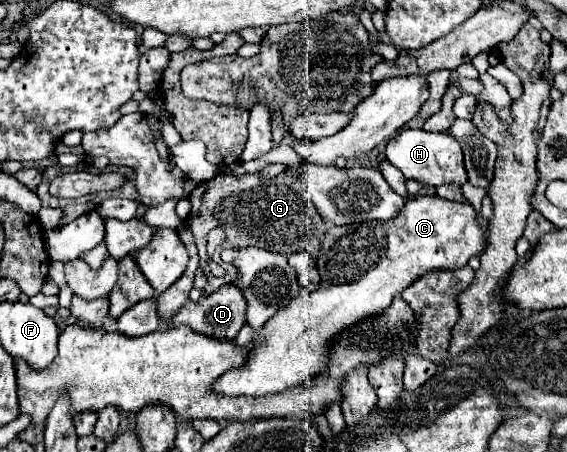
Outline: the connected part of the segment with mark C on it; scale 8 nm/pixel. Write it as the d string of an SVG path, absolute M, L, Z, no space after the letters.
M415 196L409 198L403 206L403 210L389 222L361 222L361 224L349 224L349 226L333 226L321 244L317 268L321 272L321 284L315 292L301 290L295 300L289 302L259 334L259 338L253 342L253 352L249 362L239 370L229 370L219 378L219 382L213 386L215 392L227 394L227 396L265 396L265 394L277 394L291 386L297 386L305 382L307 378L319 374L323 370L323 362L327 362L327 338L331 334L339 334L343 326L351 326L351 322L359 322L367 318L367 314L379 314L379 310L385 310L395 294L403 292L407 286L411 286L417 278L425 276L431 270L455 270L461 266L467 266L467 262L483 254L487 248L487 232L477 222L477 210L467 202L455 202L445 200L439 196Z

